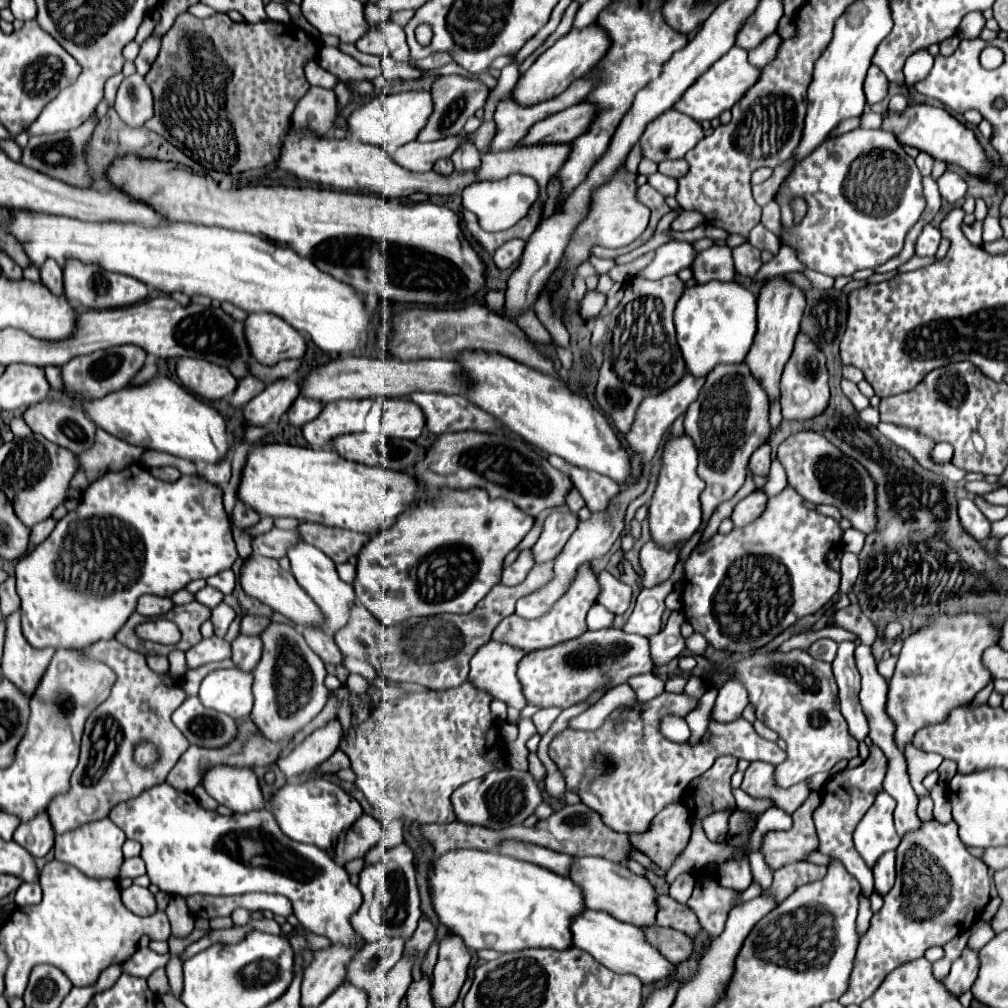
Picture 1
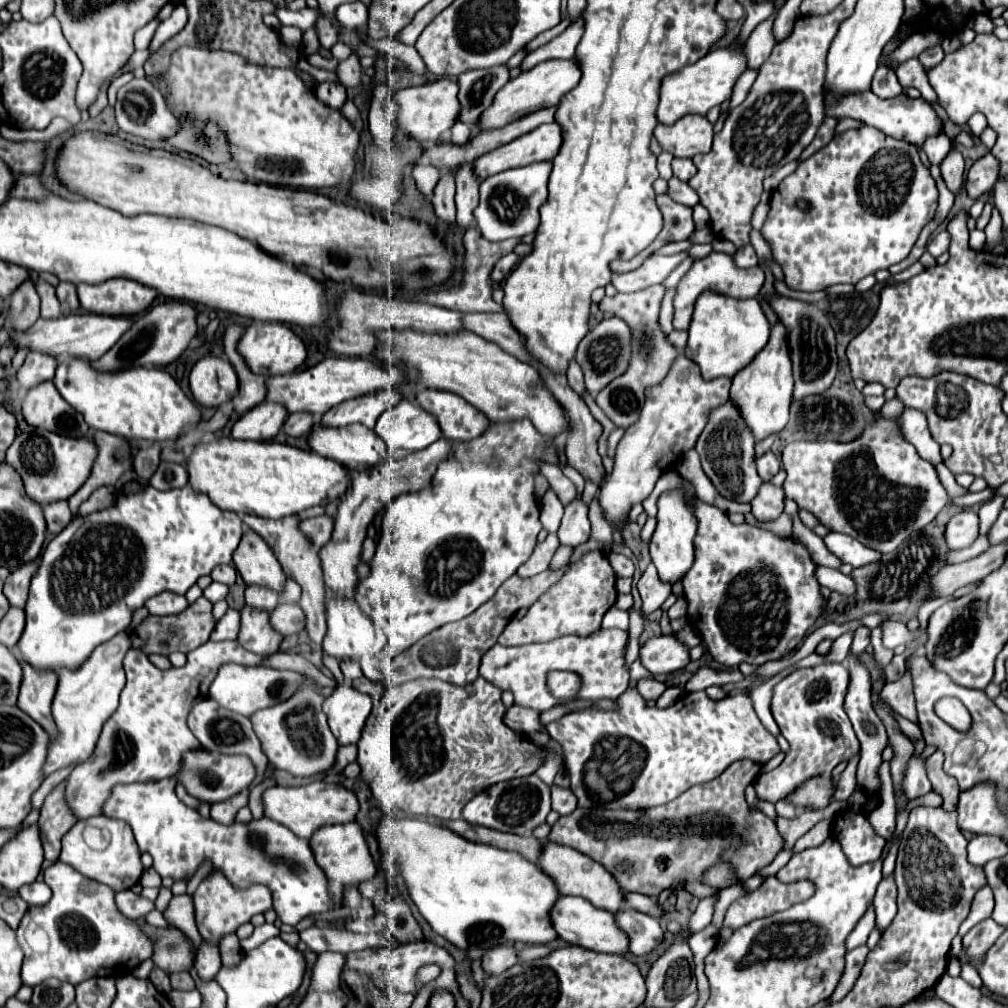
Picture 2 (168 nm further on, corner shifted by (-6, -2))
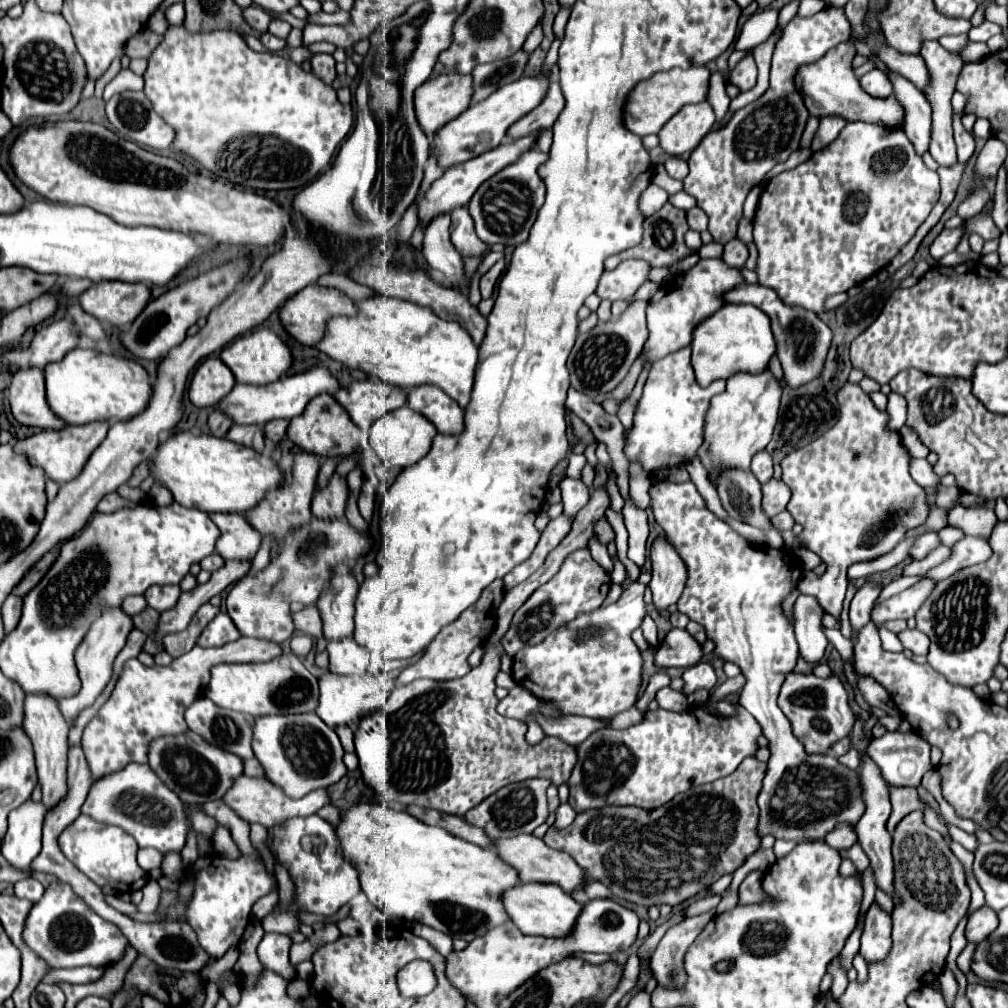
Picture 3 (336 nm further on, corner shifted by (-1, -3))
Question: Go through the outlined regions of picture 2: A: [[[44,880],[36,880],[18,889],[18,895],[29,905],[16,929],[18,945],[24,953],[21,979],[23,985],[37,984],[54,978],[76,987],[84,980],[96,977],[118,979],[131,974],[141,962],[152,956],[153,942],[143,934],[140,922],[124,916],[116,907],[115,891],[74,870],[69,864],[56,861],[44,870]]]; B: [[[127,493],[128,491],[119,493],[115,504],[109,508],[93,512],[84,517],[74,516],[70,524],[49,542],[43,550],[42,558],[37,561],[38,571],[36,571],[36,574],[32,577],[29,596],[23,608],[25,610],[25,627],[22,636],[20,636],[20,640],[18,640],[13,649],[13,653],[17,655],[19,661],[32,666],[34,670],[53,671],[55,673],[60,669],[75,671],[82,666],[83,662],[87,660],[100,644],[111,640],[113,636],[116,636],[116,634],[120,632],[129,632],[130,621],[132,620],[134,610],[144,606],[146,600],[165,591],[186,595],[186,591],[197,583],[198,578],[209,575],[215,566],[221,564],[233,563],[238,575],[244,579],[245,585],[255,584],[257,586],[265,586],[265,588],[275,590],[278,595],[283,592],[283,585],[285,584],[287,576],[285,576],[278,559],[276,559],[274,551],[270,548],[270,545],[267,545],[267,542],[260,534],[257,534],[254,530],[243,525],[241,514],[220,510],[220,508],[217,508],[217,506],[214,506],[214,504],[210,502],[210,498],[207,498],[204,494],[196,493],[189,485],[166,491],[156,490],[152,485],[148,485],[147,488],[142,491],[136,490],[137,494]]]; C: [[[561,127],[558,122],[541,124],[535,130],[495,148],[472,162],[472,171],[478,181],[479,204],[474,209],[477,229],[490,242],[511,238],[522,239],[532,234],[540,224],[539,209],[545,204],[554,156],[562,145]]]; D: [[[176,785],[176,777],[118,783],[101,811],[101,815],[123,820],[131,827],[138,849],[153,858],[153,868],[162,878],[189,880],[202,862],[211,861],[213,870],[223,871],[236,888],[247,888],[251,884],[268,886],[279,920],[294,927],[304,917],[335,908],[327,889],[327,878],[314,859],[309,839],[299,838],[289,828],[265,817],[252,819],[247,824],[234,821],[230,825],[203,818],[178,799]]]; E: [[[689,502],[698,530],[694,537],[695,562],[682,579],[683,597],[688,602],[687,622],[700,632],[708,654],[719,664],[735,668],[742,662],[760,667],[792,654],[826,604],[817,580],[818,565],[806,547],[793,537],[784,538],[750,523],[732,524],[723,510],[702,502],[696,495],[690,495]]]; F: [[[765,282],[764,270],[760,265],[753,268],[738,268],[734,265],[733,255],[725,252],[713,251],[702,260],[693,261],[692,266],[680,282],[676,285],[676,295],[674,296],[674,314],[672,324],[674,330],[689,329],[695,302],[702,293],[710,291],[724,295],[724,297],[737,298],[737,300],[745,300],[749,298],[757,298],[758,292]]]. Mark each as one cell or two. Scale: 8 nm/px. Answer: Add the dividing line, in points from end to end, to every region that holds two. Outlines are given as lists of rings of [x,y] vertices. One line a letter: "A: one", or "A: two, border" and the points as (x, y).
A: two, border (44, 880), (51, 891), (51, 896), (46, 903), (29, 906)
B: two, border (244, 526), (240, 541), (231, 553), (232, 562)
C: two, border (551, 161), (546, 159), (512, 167), (498, 171), (480, 181)
D: one
E: one
F: one

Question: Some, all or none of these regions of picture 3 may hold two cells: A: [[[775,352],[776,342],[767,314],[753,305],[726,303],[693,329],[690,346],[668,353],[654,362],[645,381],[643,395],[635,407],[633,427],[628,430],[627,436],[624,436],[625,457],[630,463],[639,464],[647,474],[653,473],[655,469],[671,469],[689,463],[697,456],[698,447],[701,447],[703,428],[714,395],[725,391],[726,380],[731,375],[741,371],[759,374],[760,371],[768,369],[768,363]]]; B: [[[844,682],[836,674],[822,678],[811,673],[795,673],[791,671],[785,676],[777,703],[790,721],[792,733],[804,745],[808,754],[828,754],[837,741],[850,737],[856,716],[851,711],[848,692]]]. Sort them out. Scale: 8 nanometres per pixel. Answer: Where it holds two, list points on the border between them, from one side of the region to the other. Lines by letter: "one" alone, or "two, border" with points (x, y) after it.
A: two, border (690, 345), (690, 364), (696, 381), (704, 386), (719, 378), (725, 380)
B: one

